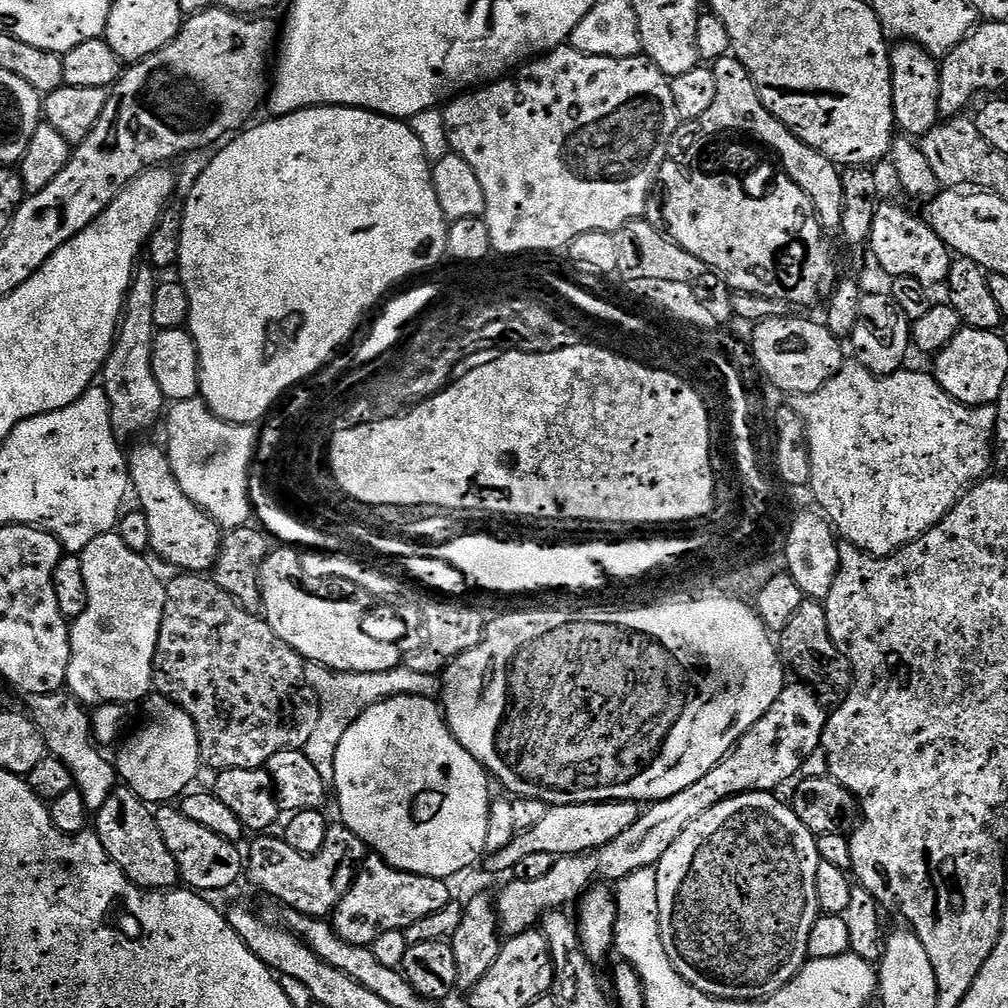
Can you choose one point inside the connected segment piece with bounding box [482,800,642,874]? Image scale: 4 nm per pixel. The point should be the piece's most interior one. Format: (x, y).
(568, 829)

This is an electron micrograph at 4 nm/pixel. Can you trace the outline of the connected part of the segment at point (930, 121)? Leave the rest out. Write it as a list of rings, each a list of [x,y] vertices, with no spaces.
[[[905,40],[897,43],[891,49],[892,58],[892,105],[896,115],[897,129],[909,138],[922,138],[927,132],[941,123],[940,114],[940,65],[937,57],[921,44],[915,44],[913,40]]]

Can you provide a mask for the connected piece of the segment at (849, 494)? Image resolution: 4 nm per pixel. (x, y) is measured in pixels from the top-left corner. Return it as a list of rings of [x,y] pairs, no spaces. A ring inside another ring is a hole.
[[[846,362],[818,390],[810,394],[802,394],[795,397],[794,407],[796,413],[802,418],[802,422],[808,431],[808,449],[810,450],[810,489],[816,495],[819,511],[827,516],[832,527],[847,543],[858,546],[863,552],[872,556],[890,556],[899,548],[905,548],[911,540],[917,540],[922,534],[926,534],[931,528],[960,501],[960,497],[972,487],[973,484],[985,479],[989,475],[994,464],[994,437],[996,434],[996,410],[991,404],[969,406],[958,402],[936,380],[935,375],[924,372],[908,372],[901,370],[889,376],[875,376],[866,366],[858,362]]]

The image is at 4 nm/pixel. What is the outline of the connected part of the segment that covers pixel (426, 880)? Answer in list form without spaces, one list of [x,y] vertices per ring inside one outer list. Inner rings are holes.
[[[372,854],[360,865],[350,890],[334,913],[334,927],[340,937],[351,944],[372,943],[382,934],[426,918],[434,910],[442,910],[454,899],[454,892],[448,889],[448,880],[430,878],[413,872],[403,872],[386,863],[381,856]]]

